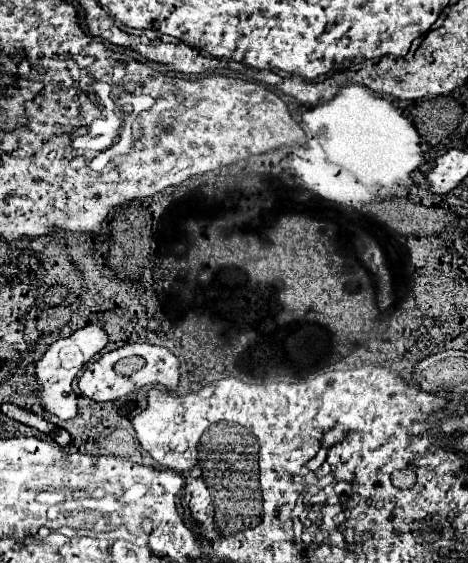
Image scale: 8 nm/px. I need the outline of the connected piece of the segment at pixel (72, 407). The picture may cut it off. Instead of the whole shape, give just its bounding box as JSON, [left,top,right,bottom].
[35,325,109,421]

